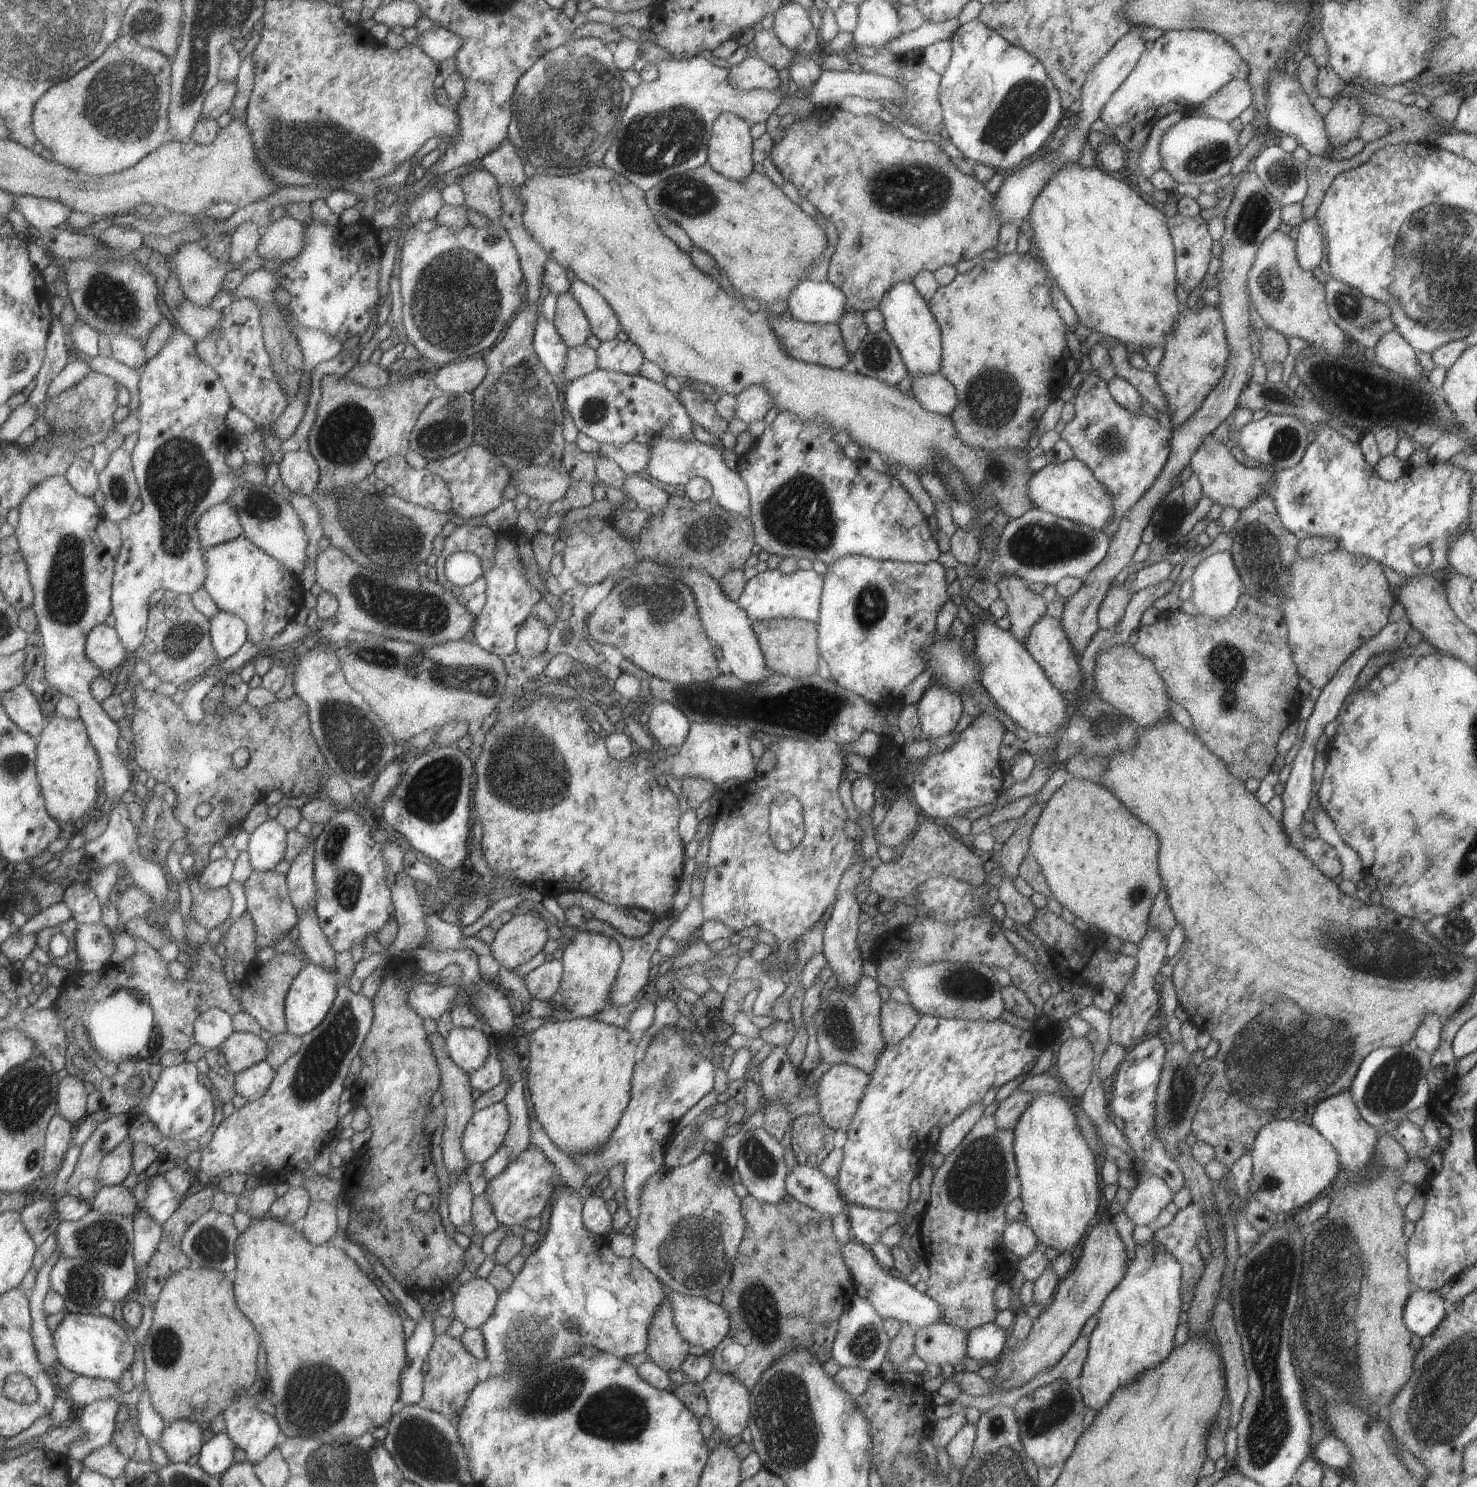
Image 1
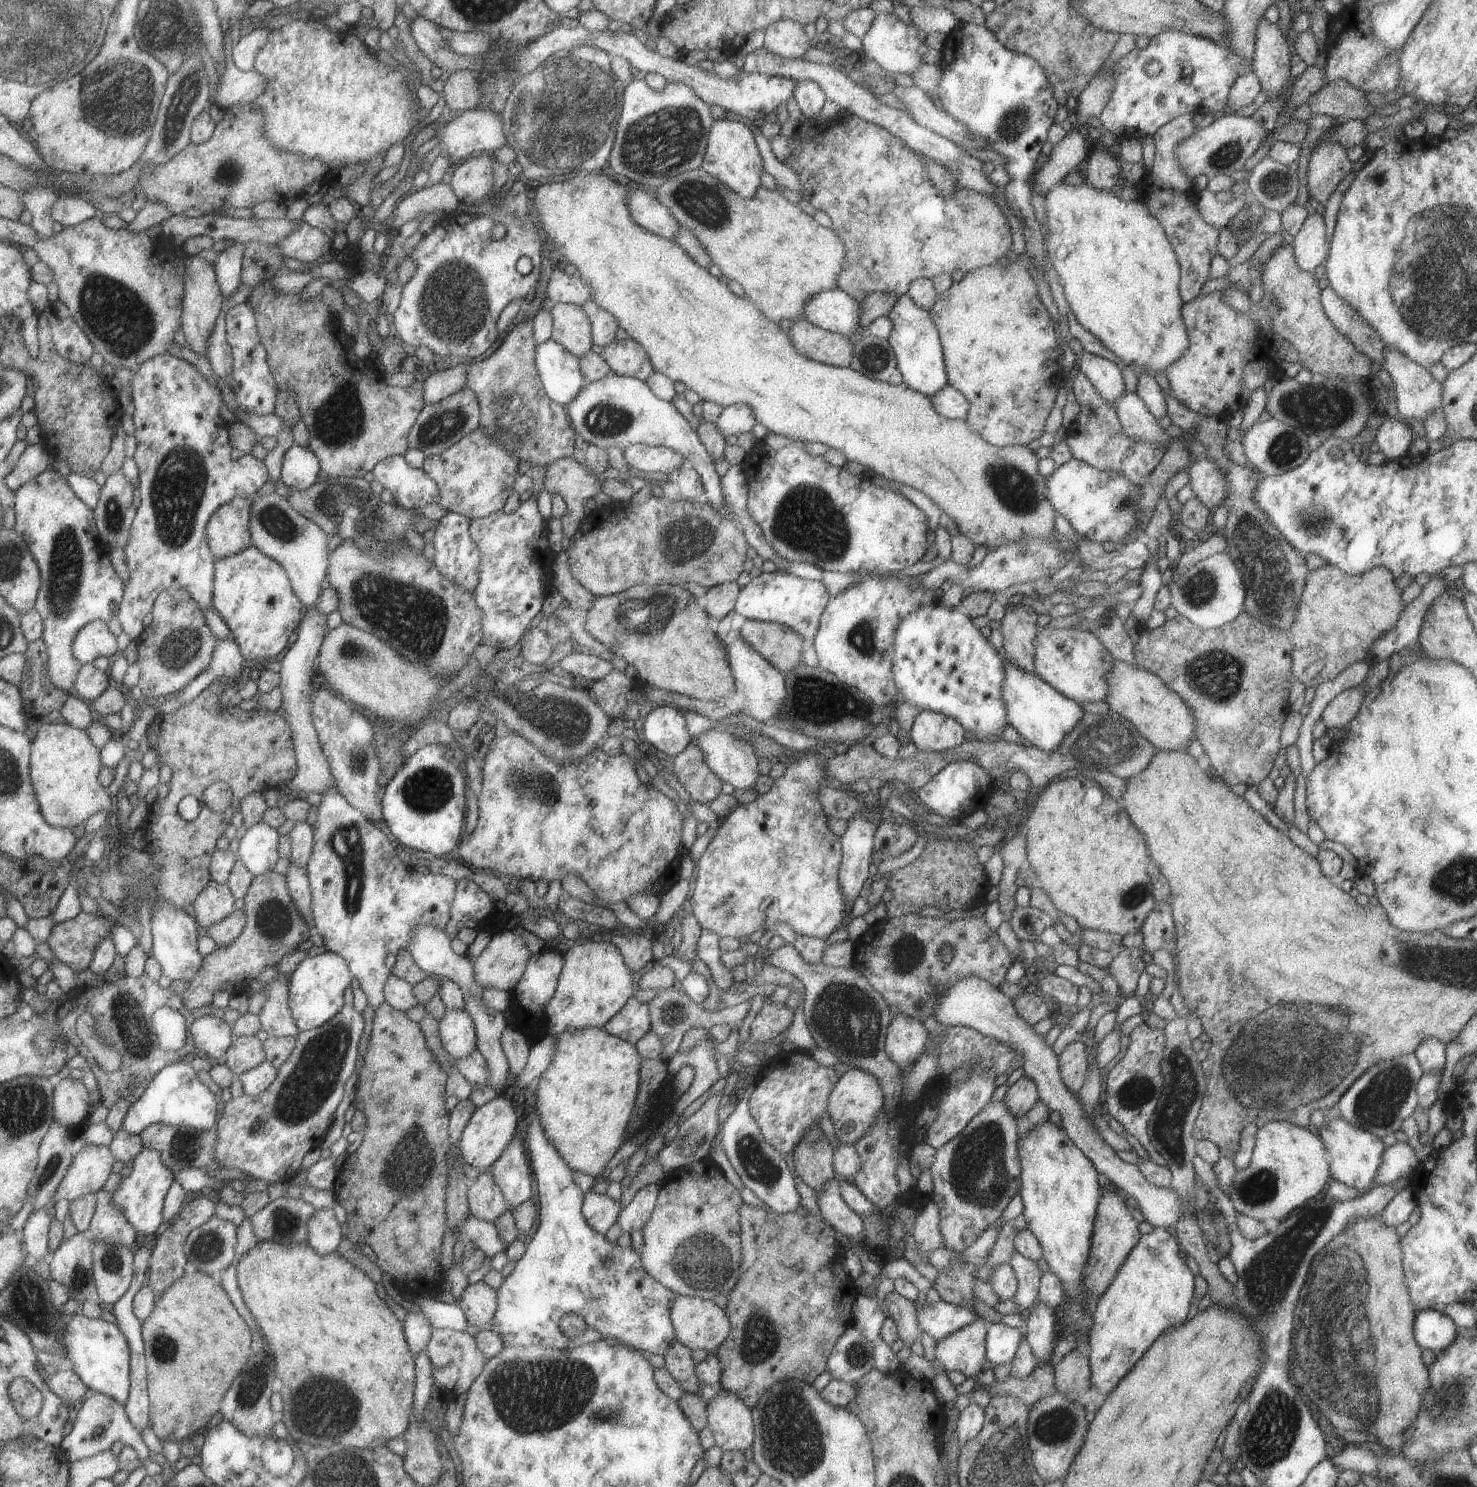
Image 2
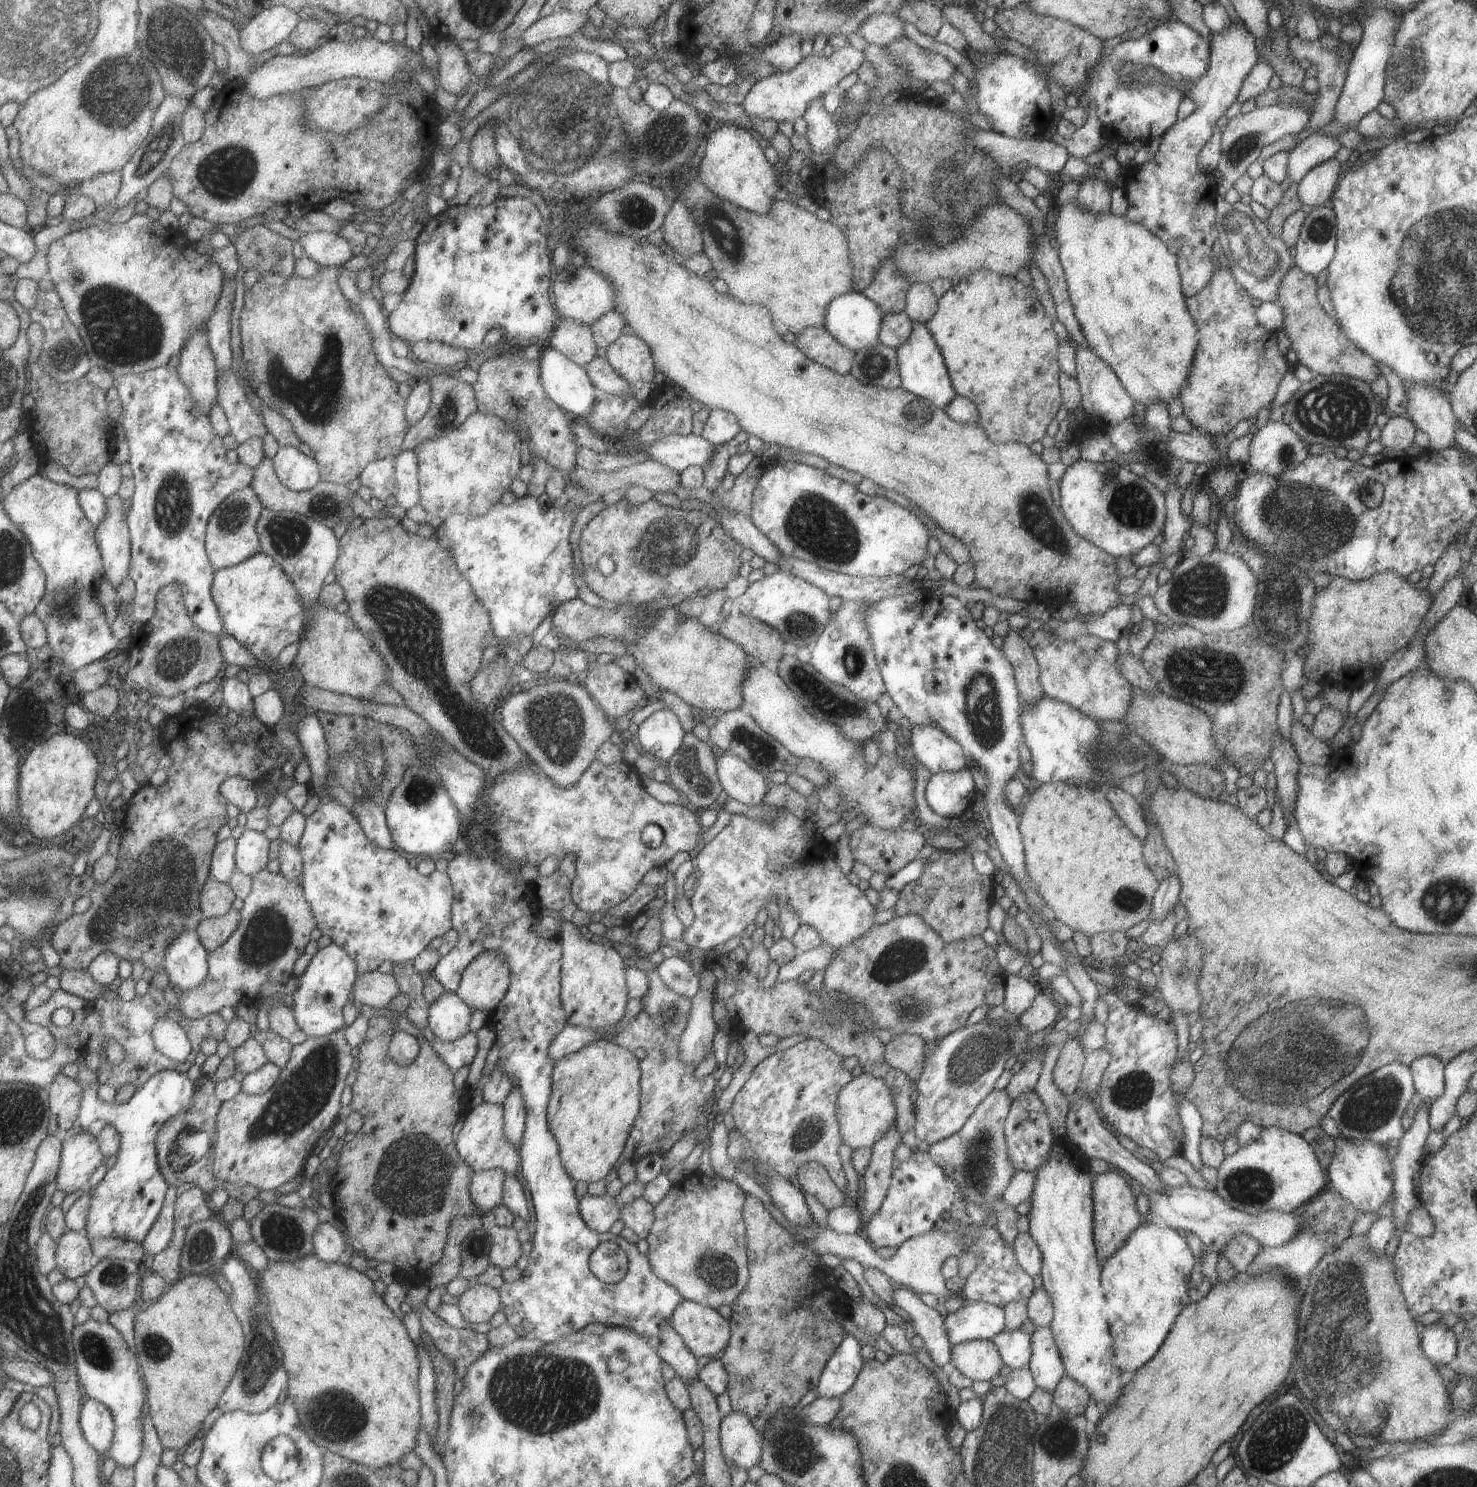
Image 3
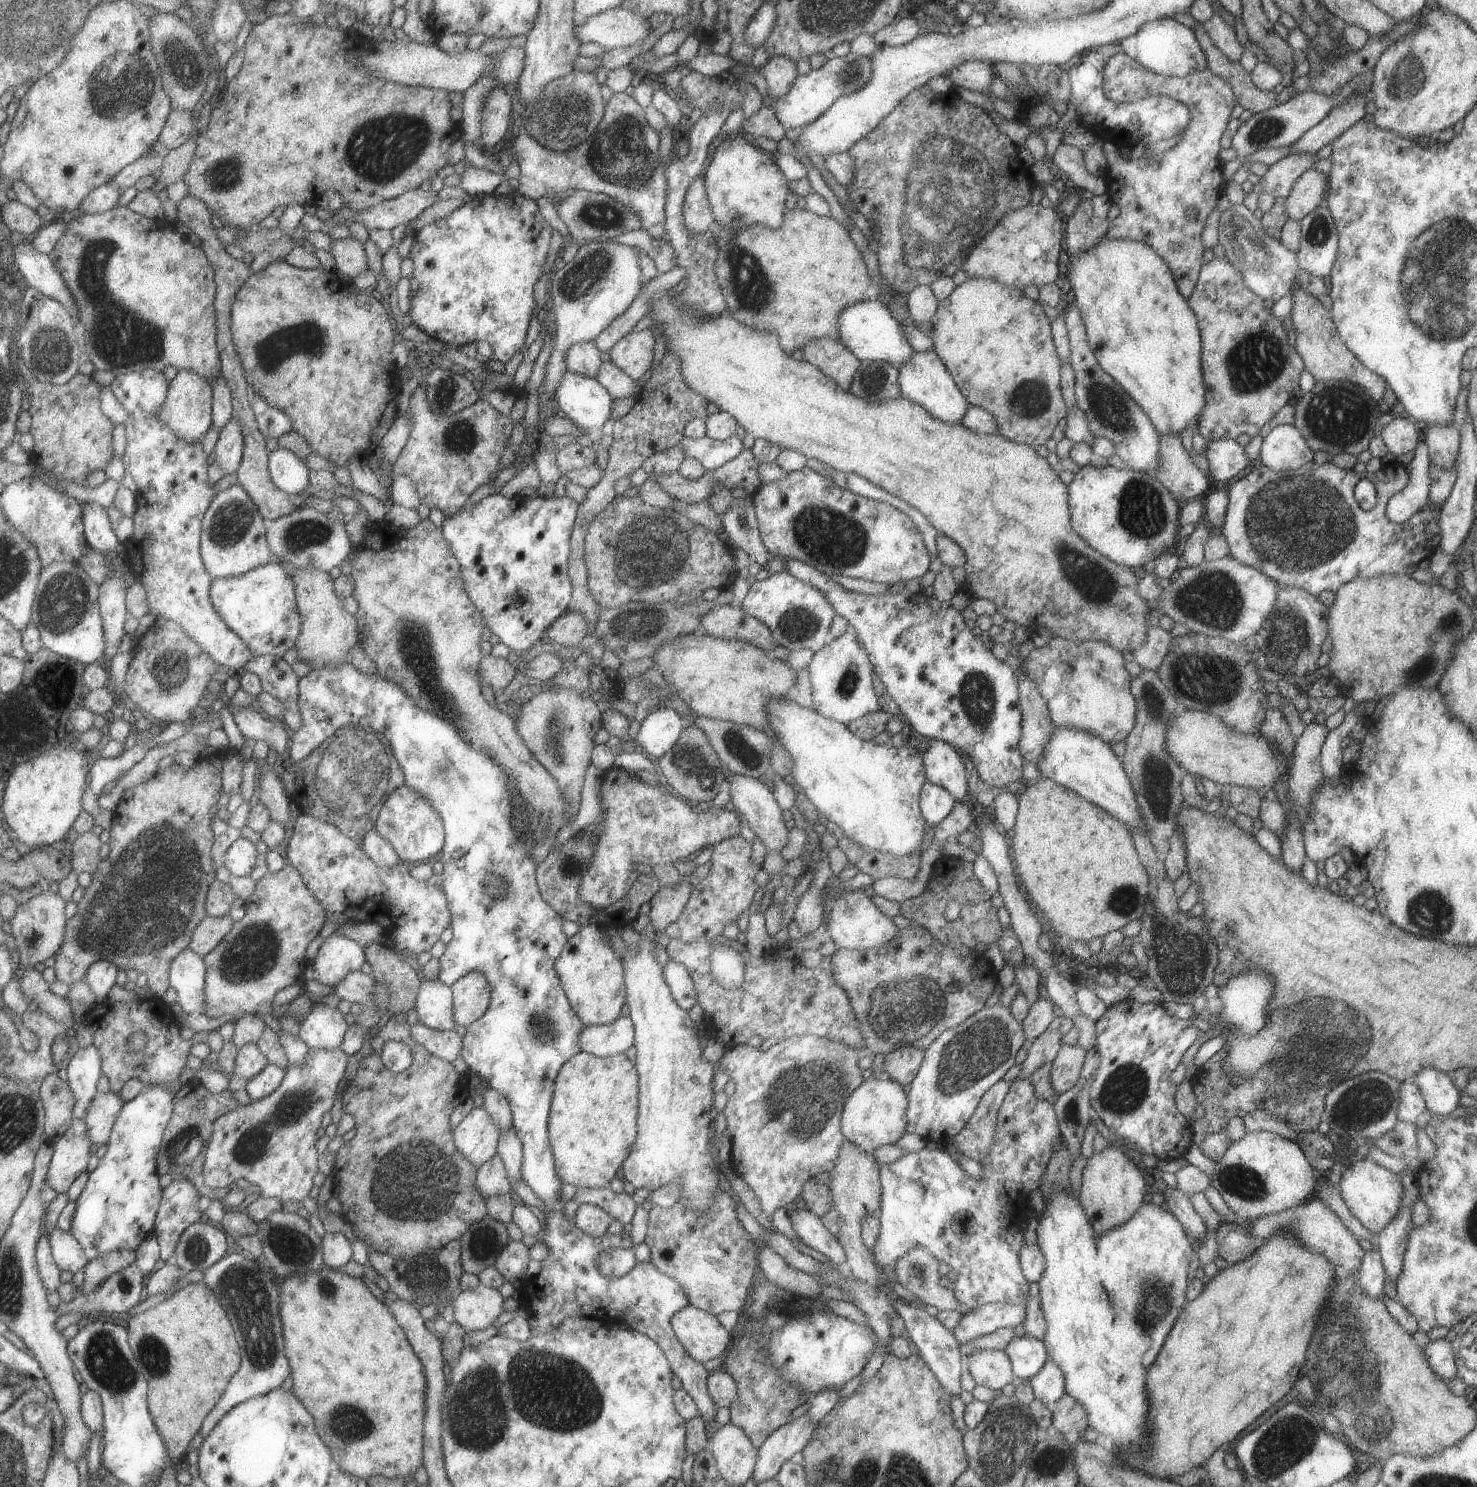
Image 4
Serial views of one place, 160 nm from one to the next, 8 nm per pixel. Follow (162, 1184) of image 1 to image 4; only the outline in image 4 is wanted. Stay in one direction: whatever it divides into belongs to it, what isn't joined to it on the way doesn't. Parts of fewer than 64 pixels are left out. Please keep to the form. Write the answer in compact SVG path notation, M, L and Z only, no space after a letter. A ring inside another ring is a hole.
M94 1043L89 1046L81 1046L72 1055L69 1066L66 1067L71 1091L77 1096L77 1103L74 1108L74 1116L80 1118L83 1113L83 1106L91 1103L95 1083L99 1080L102 1071L101 1050ZM147 1085L135 1100L123 1106L107 1151L77 1200L71 1232L83 1246L87 1260L115 1250L138 1251L154 1233L164 1190L159 1182L158 1157L175 1111L175 1096L169 1086Z

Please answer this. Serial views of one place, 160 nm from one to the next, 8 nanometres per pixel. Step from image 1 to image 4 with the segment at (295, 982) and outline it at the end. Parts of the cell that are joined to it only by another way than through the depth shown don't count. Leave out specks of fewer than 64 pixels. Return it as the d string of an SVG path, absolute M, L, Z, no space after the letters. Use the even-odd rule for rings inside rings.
M331 934L323 940L311 967L316 983L333 987L347 972L359 971L364 962L363 947L343 935ZM315 1003L299 1025L298 1038L301 1038L308 1048L333 1050L339 1048L347 1028L343 1015L335 1006Z

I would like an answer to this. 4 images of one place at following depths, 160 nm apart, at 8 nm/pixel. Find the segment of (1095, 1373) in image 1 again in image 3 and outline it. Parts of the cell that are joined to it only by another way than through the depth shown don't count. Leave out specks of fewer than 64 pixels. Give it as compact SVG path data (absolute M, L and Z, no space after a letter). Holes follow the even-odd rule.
M1155 1219L1150 1224L1139 1224L1131 1230L1123 1243L1111 1256L1100 1262L1099 1284L1105 1290L1107 1314L1117 1322L1109 1326L1113 1340L1129 1344L1129 1352L1115 1356L1111 1362L1121 1372L1135 1372L1141 1364L1150 1360L1165 1336L1171 1330L1175 1318L1190 1304L1187 1282L1196 1260L1185 1238L1167 1224Z

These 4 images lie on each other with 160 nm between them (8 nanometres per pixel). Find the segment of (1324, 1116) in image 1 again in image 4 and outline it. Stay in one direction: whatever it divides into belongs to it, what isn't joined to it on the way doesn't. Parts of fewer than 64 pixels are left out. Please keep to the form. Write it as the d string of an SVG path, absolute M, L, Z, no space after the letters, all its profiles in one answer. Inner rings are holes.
M1353 1157L1346 1163L1346 1168L1341 1174L1339 1182L1339 1191L1341 1199L1345 1203L1351 1215L1371 1235L1376 1235L1391 1222L1391 1218L1397 1214L1401 1196L1403 1196L1403 1186L1398 1174L1393 1174L1389 1170L1382 1168L1371 1160L1355 1160Z

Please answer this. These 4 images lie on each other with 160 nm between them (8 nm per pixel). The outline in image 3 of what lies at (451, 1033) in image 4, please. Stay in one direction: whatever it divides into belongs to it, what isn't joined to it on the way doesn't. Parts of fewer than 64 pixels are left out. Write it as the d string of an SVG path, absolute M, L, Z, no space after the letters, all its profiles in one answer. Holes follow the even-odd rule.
M465 1032L461 1038L446 1042L434 1038L431 1041L433 1052L453 1072L462 1066L470 1066L473 1057L477 1054L477 1038L475 1032Z

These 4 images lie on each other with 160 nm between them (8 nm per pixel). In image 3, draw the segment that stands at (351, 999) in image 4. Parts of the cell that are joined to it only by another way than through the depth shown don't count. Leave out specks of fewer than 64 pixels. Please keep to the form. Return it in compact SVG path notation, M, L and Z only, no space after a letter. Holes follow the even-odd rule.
M376 970L356 974L351 995L355 1003L381 1009L399 993L397 982L391 973L381 974Z

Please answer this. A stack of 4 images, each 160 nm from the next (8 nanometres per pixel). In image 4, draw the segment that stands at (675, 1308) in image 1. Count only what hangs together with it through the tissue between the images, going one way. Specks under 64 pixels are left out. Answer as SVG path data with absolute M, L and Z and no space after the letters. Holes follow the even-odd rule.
M691 1304L671 1316L670 1326L685 1354L701 1364L724 1355L732 1343L733 1336L719 1324L716 1316L694 1308Z

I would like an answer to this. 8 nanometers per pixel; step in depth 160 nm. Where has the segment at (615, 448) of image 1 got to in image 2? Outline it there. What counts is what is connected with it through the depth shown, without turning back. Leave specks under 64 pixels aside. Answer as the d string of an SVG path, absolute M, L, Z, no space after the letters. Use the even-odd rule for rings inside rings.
M631 444L622 451L624 462L635 470L669 474L686 465L683 456L663 446Z

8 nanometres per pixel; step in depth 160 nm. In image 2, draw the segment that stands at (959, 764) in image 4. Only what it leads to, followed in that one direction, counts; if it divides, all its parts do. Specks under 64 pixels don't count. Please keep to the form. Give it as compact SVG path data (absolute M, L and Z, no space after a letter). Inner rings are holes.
M923 710L915 716L909 736L918 752L941 752L961 745L965 731L953 718Z

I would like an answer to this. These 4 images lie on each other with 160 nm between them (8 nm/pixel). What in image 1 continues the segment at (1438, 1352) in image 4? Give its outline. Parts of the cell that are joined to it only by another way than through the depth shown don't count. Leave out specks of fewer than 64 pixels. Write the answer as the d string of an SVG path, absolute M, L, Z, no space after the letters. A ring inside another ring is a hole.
M1415 1289L1403 1305L1402 1319L1410 1334L1423 1338L1438 1327L1445 1316L1443 1299L1438 1291Z

